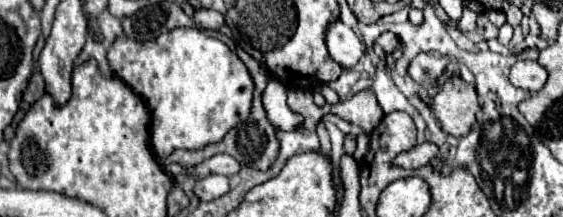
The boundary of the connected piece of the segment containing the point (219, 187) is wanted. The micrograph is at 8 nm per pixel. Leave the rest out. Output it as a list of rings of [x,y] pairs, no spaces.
[[[210,174],[206,178],[198,178],[194,184],[194,194],[200,200],[216,200],[216,198],[224,196],[228,190],[230,190],[228,178],[220,176],[220,174]]]

